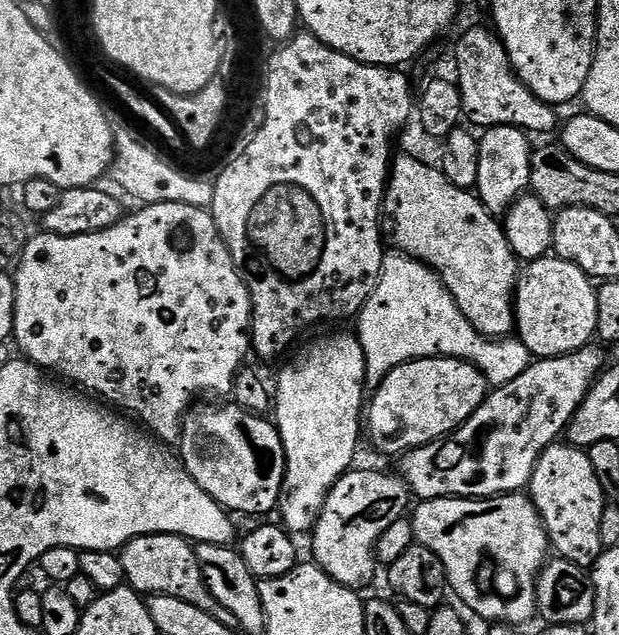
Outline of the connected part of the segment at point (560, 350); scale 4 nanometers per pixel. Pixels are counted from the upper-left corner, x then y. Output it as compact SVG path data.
M547 256L538 259L537 262L529 263L524 270L524 279L519 281L516 291L516 334L517 337L530 350L535 359L539 358L559 358L562 354L571 354L577 350L582 350L595 341L596 335L600 330L600 303L598 301L598 291L595 283L589 274L584 273L580 267L571 262L565 262L564 259L557 256Z

